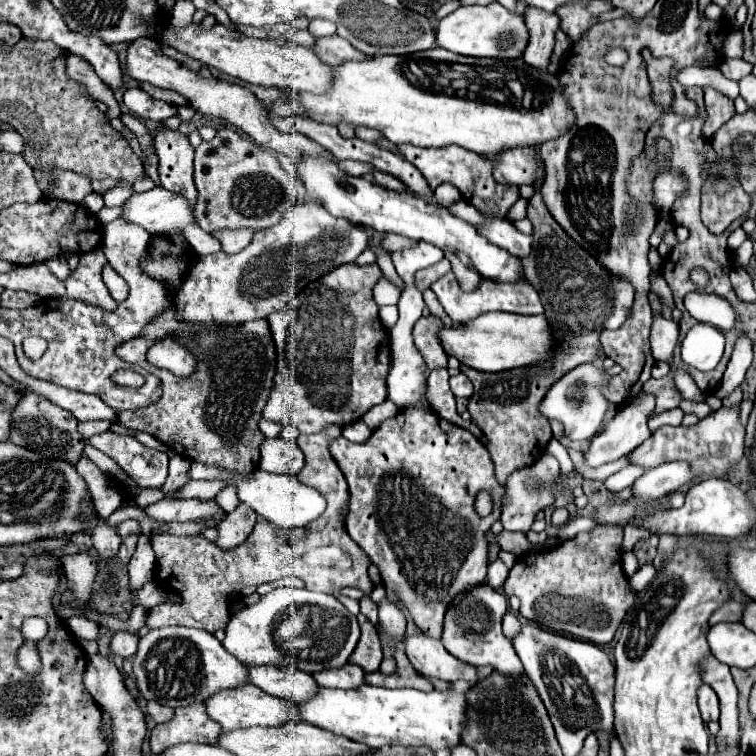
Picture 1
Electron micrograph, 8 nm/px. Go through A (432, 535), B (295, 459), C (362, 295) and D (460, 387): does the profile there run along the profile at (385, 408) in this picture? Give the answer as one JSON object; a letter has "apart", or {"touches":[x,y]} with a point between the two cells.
{"A":{"touches":[386,420]},"B":"apart","C":{"touches":[372,407]},"D":"apart"}

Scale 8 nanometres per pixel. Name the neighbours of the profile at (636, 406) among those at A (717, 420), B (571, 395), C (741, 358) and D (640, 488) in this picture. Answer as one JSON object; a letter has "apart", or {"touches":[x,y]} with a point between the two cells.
{"A":{"touches":[639,444]},"B":{"touches":[598,431]},"C":"apart","D":"apart"}

